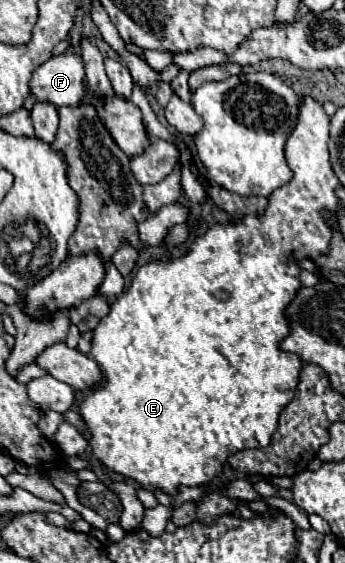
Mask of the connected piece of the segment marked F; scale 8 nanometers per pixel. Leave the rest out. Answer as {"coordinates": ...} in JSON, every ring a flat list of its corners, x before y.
{"coordinates":[[61,54,43,62,31,76,29,90,37,102,49,102,57,108,61,106,79,106,85,94,85,68,81,56,75,54]]}

